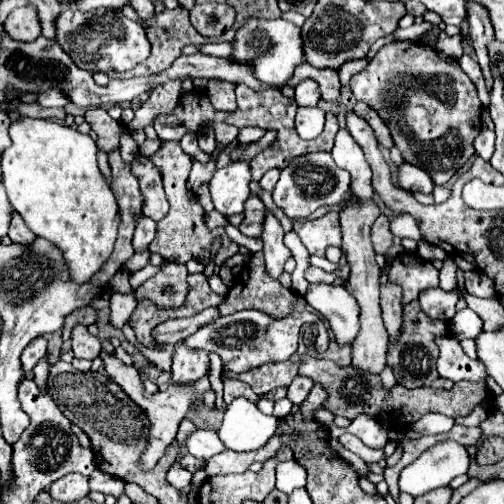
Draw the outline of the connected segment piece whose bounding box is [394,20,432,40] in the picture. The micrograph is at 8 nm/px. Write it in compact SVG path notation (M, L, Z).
M420 20L416 24L412 24L410 28L398 28L394 34L398 40L418 40L426 30L432 28L432 22L426 22L426 20Z

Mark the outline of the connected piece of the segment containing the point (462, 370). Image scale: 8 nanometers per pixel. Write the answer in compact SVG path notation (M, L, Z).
M438 336L436 346L440 348L440 358L438 358L438 372L440 376L460 382L460 380L470 380L478 382L484 376L484 364L480 360L472 360L464 354L462 346L458 340L452 336Z

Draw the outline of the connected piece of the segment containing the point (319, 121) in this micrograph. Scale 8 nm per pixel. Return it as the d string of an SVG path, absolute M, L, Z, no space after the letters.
M298 108L296 112L296 132L304 140L312 140L322 134L326 114L320 108Z

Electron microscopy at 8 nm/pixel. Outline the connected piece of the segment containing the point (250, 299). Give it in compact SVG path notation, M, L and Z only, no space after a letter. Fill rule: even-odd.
M256 252L256 254L252 256L252 260L250 260L244 268L246 268L246 270L236 278L236 284L234 284L234 288L228 292L226 300L218 306L218 310L220 310L222 316L232 314L232 312L236 312L236 310L244 310L244 308L256 308L256 310L260 310L260 312L266 312L268 316L282 318L282 316L294 312L294 310L304 310L304 308L308 306L308 302L306 302L300 294L284 288L280 282L272 280L272 278L264 272L266 266L264 266L264 256L262 256L262 252Z

